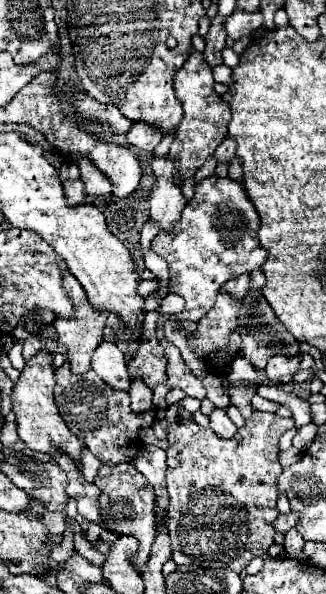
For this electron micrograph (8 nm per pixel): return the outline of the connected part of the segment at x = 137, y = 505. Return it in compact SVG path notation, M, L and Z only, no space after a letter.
M104 463L100 471L94 477L96 487L100 489L100 519L106 529L116 531L118 535L132 535L138 539L138 549L132 555L132 563L138 573L144 573L150 549L156 537L156 515L154 515L154 491L152 485L146 481L146 477L132 465L132 463L120 463L120 465L108 465Z

